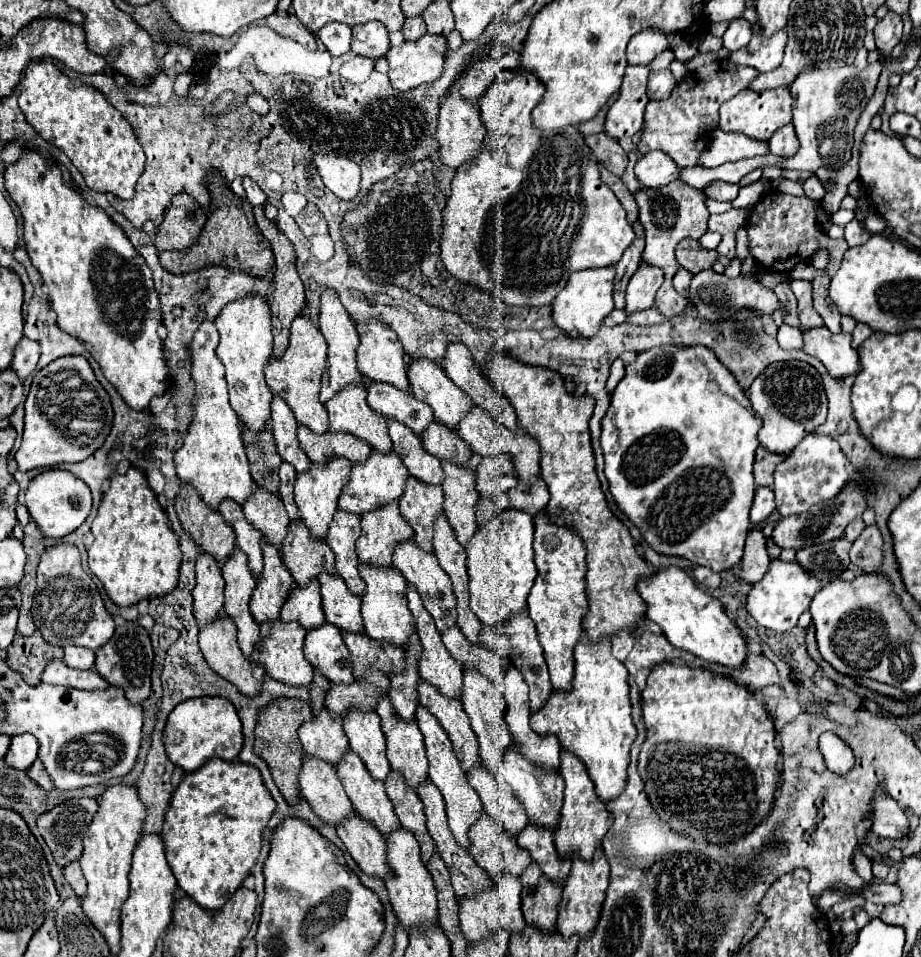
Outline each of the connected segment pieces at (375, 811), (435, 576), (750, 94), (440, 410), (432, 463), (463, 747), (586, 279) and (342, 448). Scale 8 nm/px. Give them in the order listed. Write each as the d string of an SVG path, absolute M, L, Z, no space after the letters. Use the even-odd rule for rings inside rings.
M348 752L342 758L342 762L338 762L336 770L338 770L338 778L354 806L354 812L362 820L374 824L384 836L398 830L400 822L386 796L384 784L376 782L368 774L364 762L360 762L360 758L356 754Z
M408 540L408 542L404 542L404 544L400 544L396 548L394 568L398 568L404 574L406 582L412 584L418 590L424 608L432 614L432 618L436 622L438 632L446 632L450 626L456 624L456 598L452 594L452 586L448 582L448 574L444 574L444 570L440 568L440 564L438 564L434 554L424 554L412 540Z
M772 88L772 90L742 90L734 98L726 100L724 106L720 106L720 128L724 132L740 132L748 138L768 142L770 136L780 130L782 126L792 122L792 96L786 88Z
M432 360L410 362L408 376L414 396L432 408L434 420L456 432L460 420L472 408L472 400Z
M388 422L388 430L390 430L390 438L394 442L392 450L396 450L402 464L408 468L408 472L416 480L420 480L424 484L442 484L444 482L444 472L442 472L440 460L432 458L432 454L428 454L422 448L420 438L416 438L416 434L412 434L412 430L408 430L406 426L400 426L398 422Z
M420 680L420 704L440 722L440 726L446 730L448 738L452 740L456 758L462 766L462 770L468 774L480 760L478 756L478 740L476 734L470 728L470 720L460 706L458 700L444 698L440 692L436 692L434 686L428 686L428 682Z
M596 268L596 270L580 270L574 272L564 290L554 298L552 302L552 320L554 324L570 334L576 334L580 338L592 338L600 330L604 318L614 310L612 302L612 274L614 268Z
M300 426L298 440L300 440L300 446L306 452L306 456L318 464L328 462L334 456L346 458L354 464L362 464L372 454L372 448L368 444L360 442L358 438L352 438L350 434L332 434L332 432L314 434L312 430Z

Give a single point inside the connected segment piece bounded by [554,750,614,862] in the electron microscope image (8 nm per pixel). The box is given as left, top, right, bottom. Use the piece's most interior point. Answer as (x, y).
(585, 820)

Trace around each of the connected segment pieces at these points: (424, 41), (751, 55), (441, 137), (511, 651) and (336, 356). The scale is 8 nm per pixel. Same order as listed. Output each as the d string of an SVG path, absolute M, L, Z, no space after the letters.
M424 34L420 40L404 42L388 50L388 78L394 90L406 92L420 84L434 82L442 74L446 56L446 38Z
M778 30L776 34L772 34L772 38L754 36L746 48L732 52L730 60L740 66L750 66L758 72L772 72L782 64L784 48L786 32Z
M446 96L442 100L438 126L436 126L436 140L438 140L440 160L446 168L456 170L462 164L470 162L472 158L476 158L476 154L480 154L484 136L486 136L486 130L484 130L484 124L480 122L480 110L476 104L470 104L460 96Z
M520 612L516 616L512 616L502 628L488 628L484 626L482 632L480 632L480 642L490 648L490 650L502 650L502 652L508 652L508 656L512 658L512 664L522 672L524 676L524 682L528 684L530 688L530 712L536 714L544 708L546 700L550 698L552 694L552 684L550 684L550 678L548 678L548 668L546 668L546 660L544 660L544 654L542 654L542 646L536 638L536 628L534 628L534 622L528 618L526 612Z
M332 290L324 292L324 298L320 302L320 332L324 334L326 342L328 342L328 366L324 378L322 378L322 390L320 390L320 402L328 402L330 398L334 398L342 388L350 386L350 384L360 384L364 388L370 386L370 380L360 374L358 366L356 366L356 350L360 346L360 336L356 332L356 324L352 322L350 314L344 310L344 306L340 304L340 300L336 298L336 294Z

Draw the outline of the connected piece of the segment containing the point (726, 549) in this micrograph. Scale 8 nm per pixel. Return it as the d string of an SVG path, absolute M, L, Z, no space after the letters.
M658 346L648 352L640 352L636 362L626 366L624 378L618 382L616 390L612 392L612 402L610 410L602 420L602 450L604 450L604 460L606 460L606 478L610 482L610 492L618 504L618 508L640 528L644 540L660 554L666 556L682 556L690 560L692 564L698 566L708 566L714 572L724 572L736 566L742 560L744 554L744 540L750 530L750 506L756 490L754 482L754 450L760 446L756 436L760 430L762 422L756 412L750 408L750 400L746 398L744 390L736 386L736 380L732 378L730 370L720 364L720 360L704 346Z

